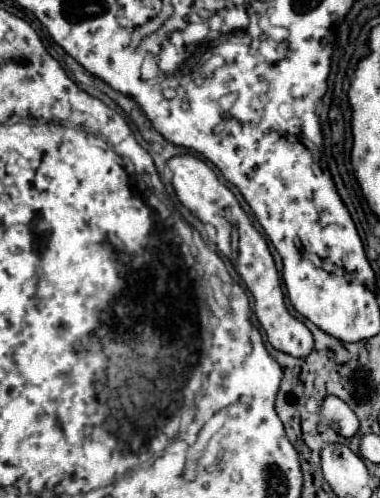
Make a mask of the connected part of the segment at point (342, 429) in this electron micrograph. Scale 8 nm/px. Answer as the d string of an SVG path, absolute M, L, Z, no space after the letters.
M327 396L323 400L323 406L321 406L321 414L325 418L325 422L341 436L345 438L351 438L357 430L359 430L359 420L355 416L355 412L339 398L335 396Z

